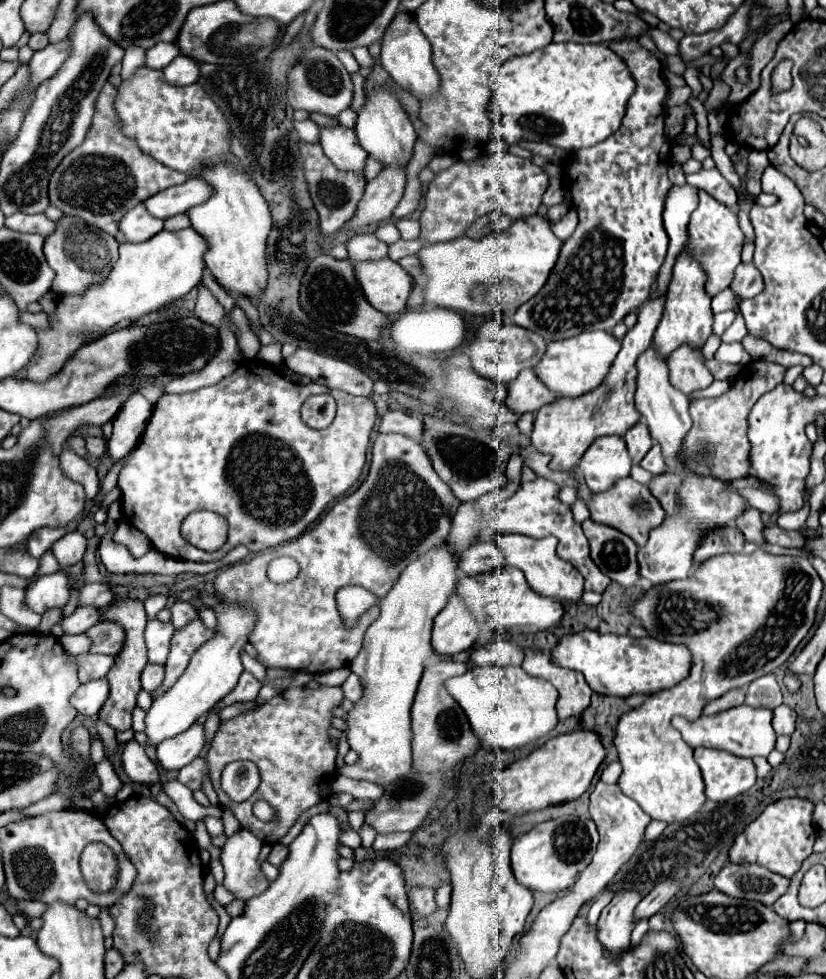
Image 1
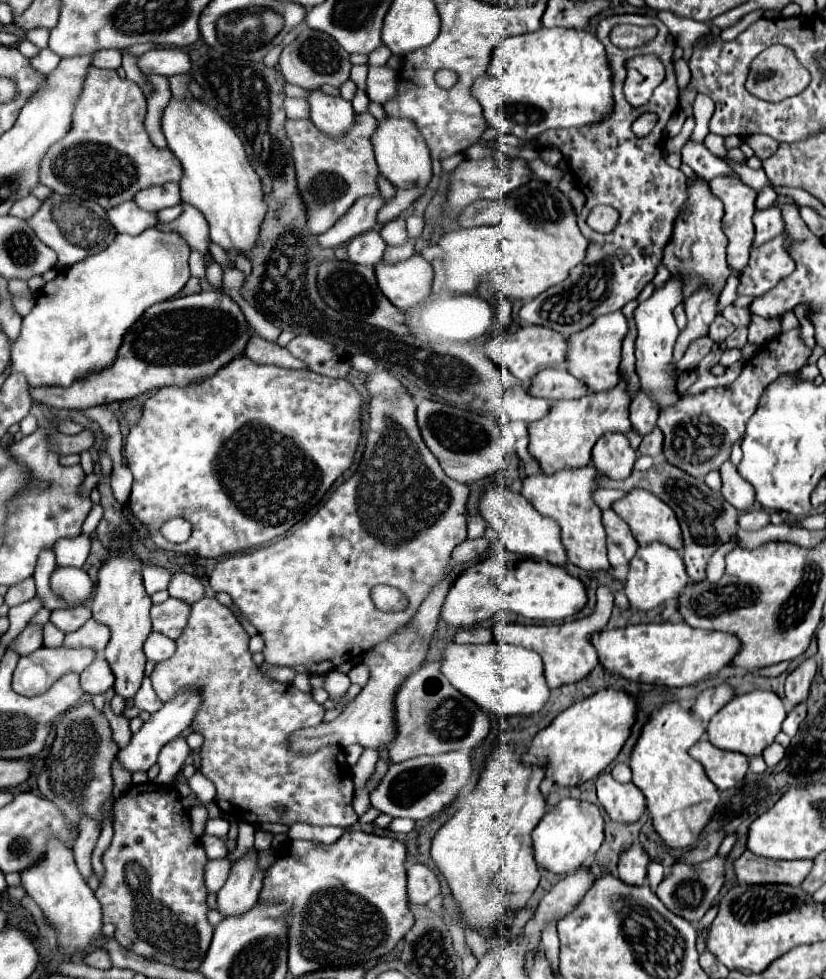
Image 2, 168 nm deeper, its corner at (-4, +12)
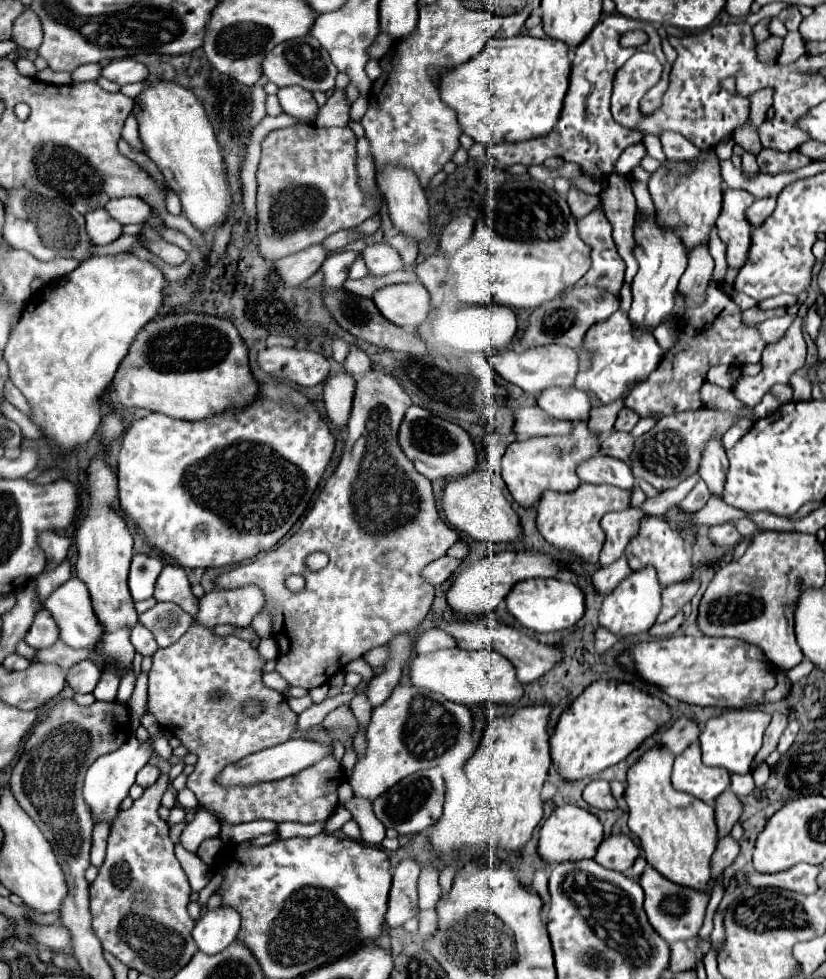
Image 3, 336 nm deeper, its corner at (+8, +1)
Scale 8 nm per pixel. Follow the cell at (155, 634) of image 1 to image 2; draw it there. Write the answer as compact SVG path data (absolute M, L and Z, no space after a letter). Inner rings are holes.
M168 599L160 605L152 605L150 617L152 617L152 631L166 635L168 639L176 639L188 619L190 605L180 599Z

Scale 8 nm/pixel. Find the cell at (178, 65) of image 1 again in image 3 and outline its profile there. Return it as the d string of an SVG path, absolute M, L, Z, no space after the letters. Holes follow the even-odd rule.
M120 58L112 60L102 68L102 76L108 78L110 82L116 82L120 86L132 84L132 82L144 82L150 74L148 68L134 58Z

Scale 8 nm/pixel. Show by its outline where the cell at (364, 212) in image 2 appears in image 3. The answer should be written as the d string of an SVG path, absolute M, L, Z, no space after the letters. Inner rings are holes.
M310 246L308 250L290 254L274 262L274 272L280 278L282 286L298 286L308 280L314 272L318 272L320 262L326 258L322 246Z

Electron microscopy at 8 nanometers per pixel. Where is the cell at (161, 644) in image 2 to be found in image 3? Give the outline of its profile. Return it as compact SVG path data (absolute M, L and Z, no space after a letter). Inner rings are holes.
M140 622L132 628L132 644L134 644L136 652L140 652L142 656L152 656L158 650L158 644L156 644L152 632L146 626L142 626Z

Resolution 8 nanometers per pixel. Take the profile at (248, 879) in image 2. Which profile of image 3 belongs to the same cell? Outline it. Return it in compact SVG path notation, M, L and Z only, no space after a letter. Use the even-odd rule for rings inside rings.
M220 906L218 910L206 912L194 926L192 938L200 952L218 954L228 948L240 930L240 914L232 908Z

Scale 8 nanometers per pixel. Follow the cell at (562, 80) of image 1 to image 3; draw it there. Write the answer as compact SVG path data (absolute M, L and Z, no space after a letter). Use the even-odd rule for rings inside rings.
M518 34L512 38L492 38L472 60L450 68L444 76L436 78L440 84L440 98L456 114L460 114L460 128L472 140L492 146L500 142L520 142L540 134L548 134L560 118L562 100L568 90L570 62L568 46L552 38L534 38L528 34Z

